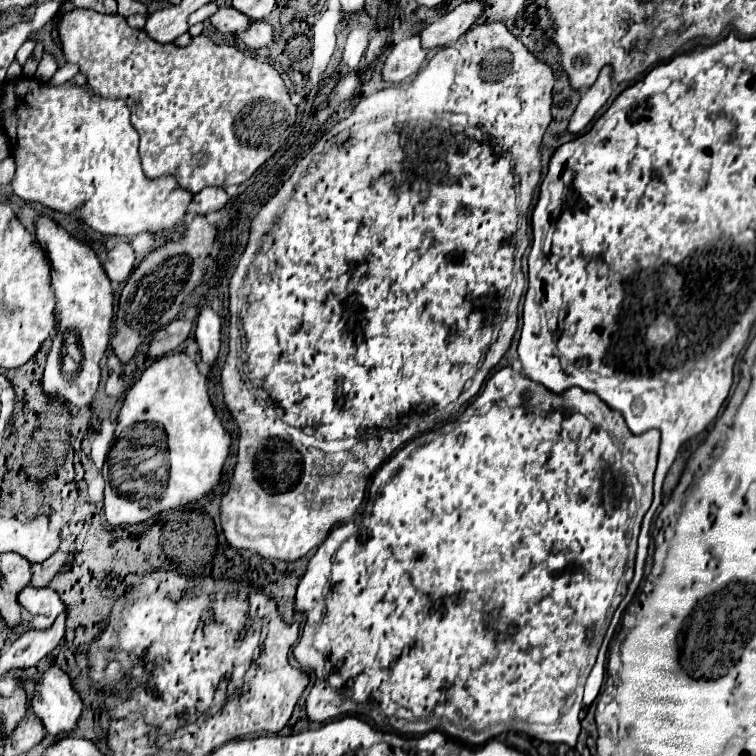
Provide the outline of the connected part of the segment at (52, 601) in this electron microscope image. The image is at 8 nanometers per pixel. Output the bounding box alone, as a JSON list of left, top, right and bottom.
[19,586,69,630]

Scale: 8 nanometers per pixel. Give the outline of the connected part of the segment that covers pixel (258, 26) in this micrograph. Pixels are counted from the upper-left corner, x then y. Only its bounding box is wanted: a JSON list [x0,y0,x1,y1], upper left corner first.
[239,22,275,48]

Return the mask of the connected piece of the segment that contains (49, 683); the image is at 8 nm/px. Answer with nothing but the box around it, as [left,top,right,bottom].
[31,666,83,738]

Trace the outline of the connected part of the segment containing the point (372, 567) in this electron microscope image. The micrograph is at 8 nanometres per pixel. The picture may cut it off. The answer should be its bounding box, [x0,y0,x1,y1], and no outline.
[293,366,635,746]

